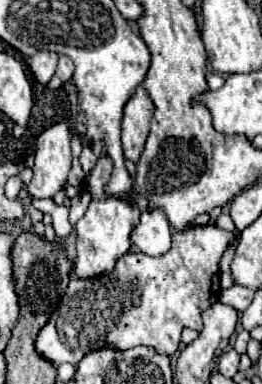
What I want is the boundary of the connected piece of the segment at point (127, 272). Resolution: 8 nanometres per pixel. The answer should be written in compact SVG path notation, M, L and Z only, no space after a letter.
M217 225L189 227L185 231L173 231L173 247L161 257L149 257L145 253L127 253L117 261L113 273L105 277L81 281L71 275L67 293L61 299L59 309L53 313L53 317L47 321L47 325L37 337L37 351L43 357L49 357L49 361L53 361L55 365L77 365L85 353L91 353L101 345L113 345L115 349L149 345L155 347L159 353L173 355L179 347L179 335L185 327L191 327L195 331L203 329L201 311L215 303L219 297L219 261L233 239L233 233L223 231Z

